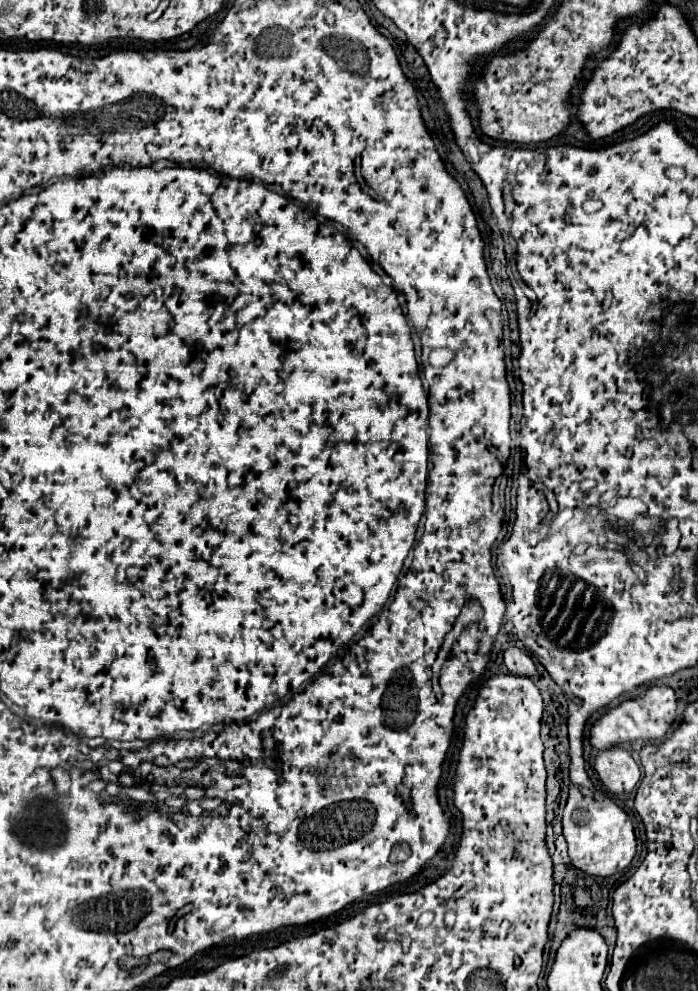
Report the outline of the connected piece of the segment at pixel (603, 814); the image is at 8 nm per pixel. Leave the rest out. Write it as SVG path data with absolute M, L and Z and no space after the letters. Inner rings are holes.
M576 790L576 794L570 796L564 808L562 828L572 866L594 876L612 876L624 870L636 854L636 836L630 816L616 802L598 802L594 796L584 798L584 790Z

